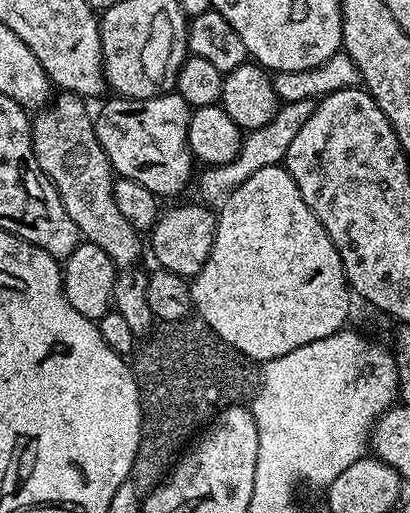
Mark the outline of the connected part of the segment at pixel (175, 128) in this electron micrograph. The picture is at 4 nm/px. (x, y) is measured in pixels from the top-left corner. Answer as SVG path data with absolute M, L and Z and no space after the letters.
M175 94L145 100L112 98L100 113L95 113L94 127L98 142L112 164L113 173L117 177L125 176L134 182L142 182L146 190L158 198L165 198L174 195L194 176L194 157L188 145L191 117L188 103Z

